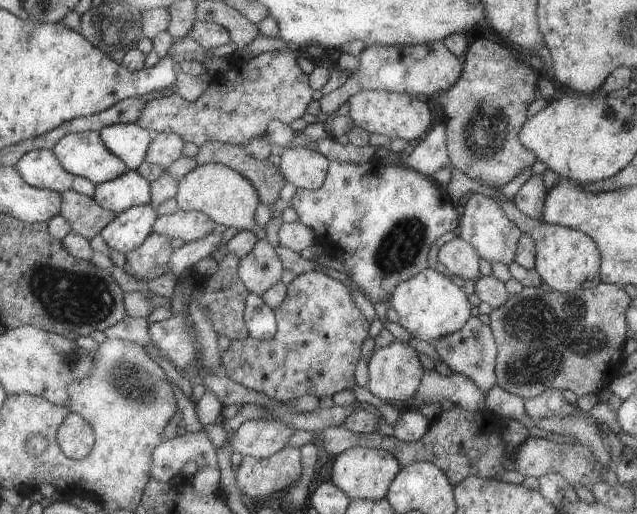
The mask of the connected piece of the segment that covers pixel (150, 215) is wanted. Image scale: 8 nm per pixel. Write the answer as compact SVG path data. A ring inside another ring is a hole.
M150 205L134 206L115 215L99 234L110 249L126 255L152 232L156 216L157 212Z

